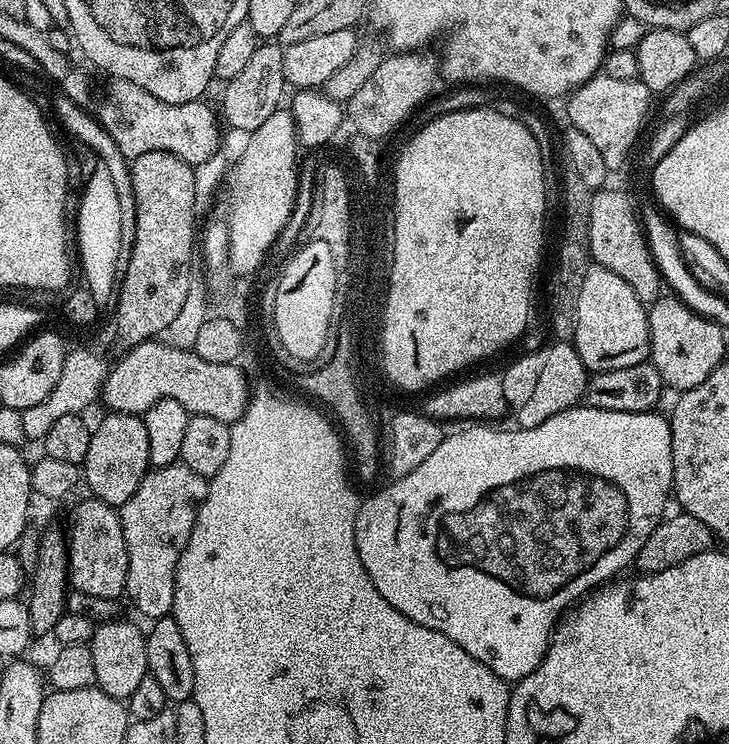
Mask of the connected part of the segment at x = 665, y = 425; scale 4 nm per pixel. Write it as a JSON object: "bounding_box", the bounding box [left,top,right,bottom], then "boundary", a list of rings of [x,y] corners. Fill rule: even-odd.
{"bounding_box":[356,406,672,682],"boundary":[[[577,406],[554,414],[550,418],[546,418],[546,422],[542,422],[533,428],[517,427],[516,432],[499,432],[496,426],[464,426],[461,427],[464,428],[461,432],[449,431],[445,435],[444,441],[438,446],[438,450],[434,450],[434,454],[430,454],[430,458],[426,458],[426,462],[422,462],[422,466],[418,466],[418,470],[410,470],[410,474],[393,479],[391,481],[393,484],[386,485],[381,492],[374,493],[365,504],[363,501],[359,505],[356,513],[356,549],[362,558],[362,566],[366,570],[366,574],[370,574],[370,582],[374,582],[374,586],[378,586],[378,594],[382,594],[382,598],[386,598],[386,602],[390,602],[390,606],[394,606],[394,610],[406,614],[406,618],[410,618],[430,630],[438,630],[442,634],[446,634],[446,638],[458,642],[458,646],[462,646],[462,650],[466,650],[466,654],[478,658],[478,662],[482,662],[486,666],[490,666],[490,670],[494,670],[494,674],[498,674],[505,682],[515,682],[526,678],[544,661],[544,656],[548,653],[548,645],[553,639],[554,629],[558,624],[556,615],[571,600],[577,599],[576,601],[579,601],[581,598],[587,597],[597,586],[611,581],[615,577],[612,576],[615,572],[622,571],[627,564],[631,565],[642,550],[646,538],[650,538],[650,534],[654,534],[654,530],[660,525],[660,521],[665,519],[666,513],[669,511],[667,508],[668,500],[670,504],[670,489],[672,487],[672,425],[667,415],[659,416],[658,413],[659,411],[656,410],[650,412],[615,412],[614,410]]]}

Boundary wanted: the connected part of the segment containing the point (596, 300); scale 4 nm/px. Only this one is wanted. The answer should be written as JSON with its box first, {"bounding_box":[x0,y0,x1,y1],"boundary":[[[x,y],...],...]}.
{"bounding_box":[574,263,650,373],"boundary":[[[593,263],[584,269],[579,281],[580,293],[574,296],[576,306],[576,352],[589,373],[618,370],[622,366],[643,364],[650,356],[648,308],[618,274]]]}

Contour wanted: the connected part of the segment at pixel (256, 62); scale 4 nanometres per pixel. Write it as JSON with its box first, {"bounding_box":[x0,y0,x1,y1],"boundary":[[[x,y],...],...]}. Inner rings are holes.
{"bounding_box":[218,42,286,134],"boundary":[[[262,42],[254,50],[254,55],[249,58],[243,70],[234,79],[223,85],[224,97],[220,100],[218,112],[227,127],[229,124],[234,131],[247,134],[258,130],[258,126],[262,126],[262,122],[266,122],[266,118],[270,118],[270,114],[278,111],[281,107],[280,99],[283,98],[284,91],[286,91],[282,74],[283,57],[284,48],[279,43]]]}

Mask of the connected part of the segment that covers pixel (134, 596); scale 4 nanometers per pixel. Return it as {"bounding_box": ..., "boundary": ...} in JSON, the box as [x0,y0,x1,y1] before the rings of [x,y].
{"bounding_box":[119,462,208,622],"boundary":[[[179,462],[166,466],[165,468],[152,468],[144,481],[138,486],[138,490],[134,490],[134,494],[125,504],[119,505],[120,525],[122,526],[122,534],[126,538],[126,554],[128,555],[128,573],[126,574],[126,596],[132,599],[132,604],[144,616],[149,616],[149,621],[155,622],[161,616],[167,616],[172,611],[172,603],[174,602],[174,582],[176,581],[176,567],[180,561],[182,550],[186,546],[186,542],[190,538],[190,534],[196,525],[196,516],[200,512],[200,503],[206,498],[208,493],[208,480],[205,477],[194,474],[194,470],[190,470],[184,464]]]}

